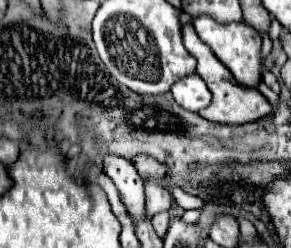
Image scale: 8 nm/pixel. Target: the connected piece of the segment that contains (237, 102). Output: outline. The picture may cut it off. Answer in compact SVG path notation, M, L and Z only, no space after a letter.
M183 24L181 32L183 32L185 48L197 58L197 74L205 80L205 84L209 86L209 90L213 94L211 104L207 108L199 110L199 114L203 118L207 118L211 122L219 122L219 124L243 124L243 122L259 120L271 112L273 106L269 104L269 100L257 88L239 86L239 82L235 82L233 74L227 68L223 68L223 62L219 62L219 58L215 58L213 50L209 46L205 46L203 42L199 42L199 36L191 24Z

